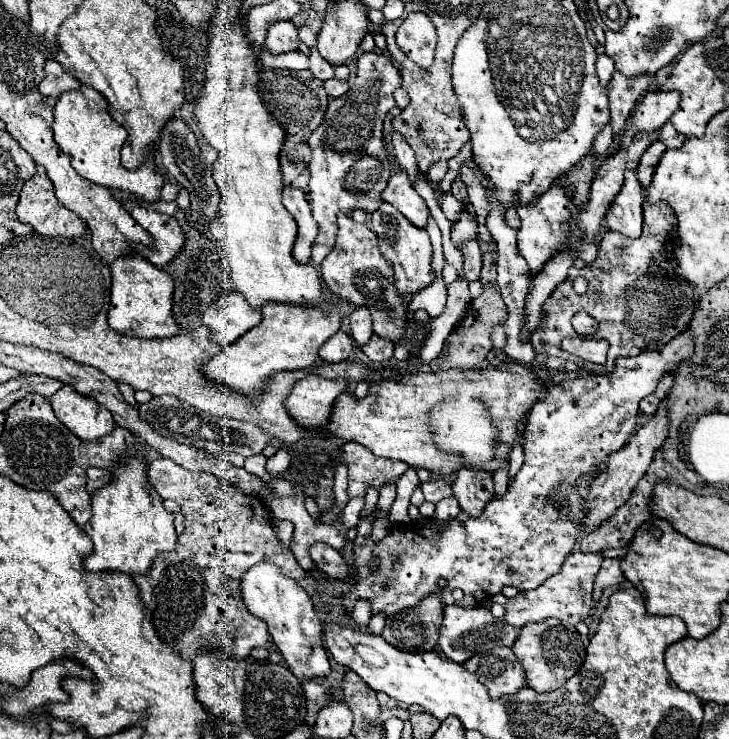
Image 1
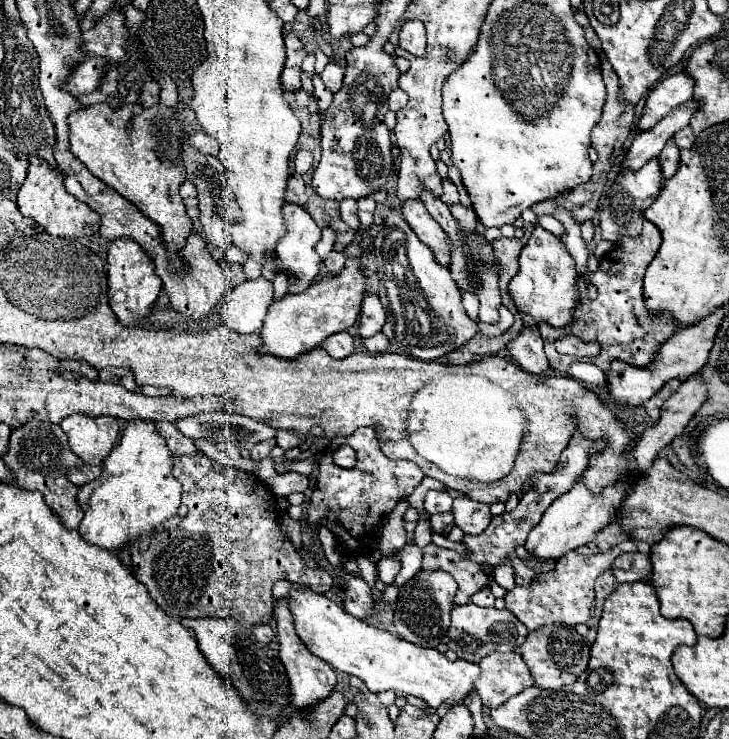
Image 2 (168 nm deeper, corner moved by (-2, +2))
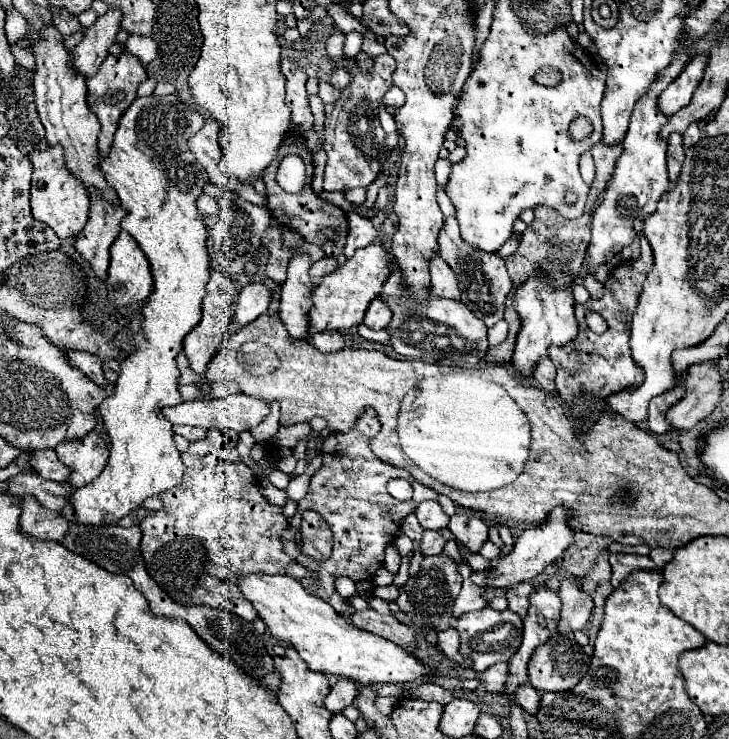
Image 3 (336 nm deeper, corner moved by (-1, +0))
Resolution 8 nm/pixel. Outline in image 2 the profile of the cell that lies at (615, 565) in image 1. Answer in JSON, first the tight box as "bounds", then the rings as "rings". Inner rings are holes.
{"bounds":[611,553,651,583],"rings":[[[621,553],[613,561],[611,571],[619,583],[635,583],[649,577],[651,561],[645,553]]]}

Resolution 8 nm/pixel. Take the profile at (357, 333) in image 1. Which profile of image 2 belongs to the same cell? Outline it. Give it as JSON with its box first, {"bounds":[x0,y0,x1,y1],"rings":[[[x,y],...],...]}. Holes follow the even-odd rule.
{"bounds":[357,293,385,337],"rings":[[[371,293],[363,299],[357,331],[361,337],[373,337],[381,331],[383,323],[385,323],[385,309],[383,309],[379,297],[375,293]]]}

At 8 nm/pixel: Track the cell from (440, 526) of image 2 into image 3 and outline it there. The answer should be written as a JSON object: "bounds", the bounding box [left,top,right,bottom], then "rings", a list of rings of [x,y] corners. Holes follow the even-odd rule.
{"bounds":[420,529,452,555],"rings":[[[448,529],[424,531],[424,537],[420,541],[420,553],[422,555],[438,555],[444,549],[448,539],[452,539],[452,533]]]}

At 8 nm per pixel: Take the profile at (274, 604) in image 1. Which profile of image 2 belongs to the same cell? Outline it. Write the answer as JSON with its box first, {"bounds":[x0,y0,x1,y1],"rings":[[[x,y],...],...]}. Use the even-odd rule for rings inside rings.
{"bounds":[273,599,337,709],"rings":[[[275,599],[273,609],[275,609],[273,617],[277,623],[277,637],[279,637],[279,645],[281,645],[279,657],[285,665],[285,671],[287,671],[287,677],[291,683],[291,705],[297,709],[303,709],[303,707],[309,707],[315,701],[321,701],[331,695],[331,691],[337,683],[335,671],[327,663],[323,663],[319,657],[311,655],[311,651],[305,649],[305,643],[299,639],[299,635],[295,631],[293,615],[289,611],[289,599]]]}

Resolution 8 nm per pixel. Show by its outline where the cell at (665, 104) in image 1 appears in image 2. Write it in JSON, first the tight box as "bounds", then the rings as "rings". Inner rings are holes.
{"bounds":[645,73,693,123],"rings":[[[675,73],[667,79],[663,79],[647,97],[645,103],[645,115],[649,117],[649,123],[657,123],[667,113],[671,113],[681,103],[689,101],[693,97],[693,81],[691,77],[683,73]]]}

